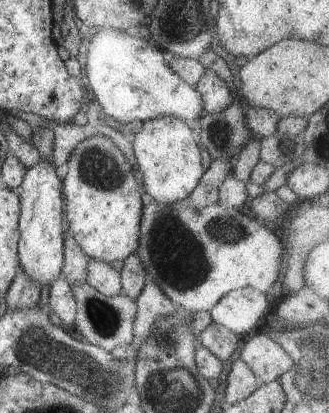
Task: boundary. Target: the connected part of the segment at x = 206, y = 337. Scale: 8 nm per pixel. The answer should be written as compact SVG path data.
M210 323L197 338L198 344L206 347L221 361L234 359L244 340L218 323Z

